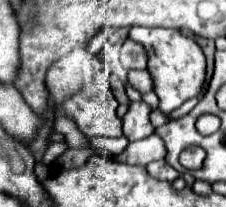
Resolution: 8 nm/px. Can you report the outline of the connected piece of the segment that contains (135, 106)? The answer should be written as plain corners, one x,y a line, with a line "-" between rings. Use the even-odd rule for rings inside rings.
131,102
129,112
123,118
123,134
127,136
129,142
143,140
153,134
153,126
149,122
149,112
151,108
145,102

